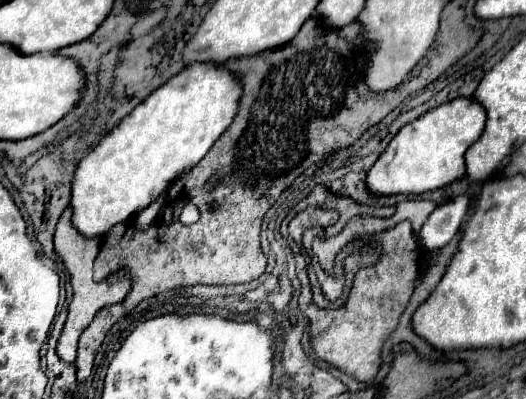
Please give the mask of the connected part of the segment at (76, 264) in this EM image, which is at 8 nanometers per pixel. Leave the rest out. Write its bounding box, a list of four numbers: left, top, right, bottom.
[54,208,130,364]

